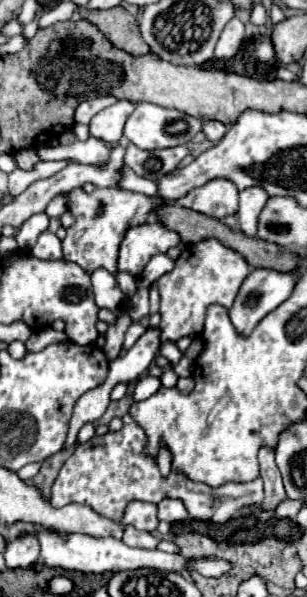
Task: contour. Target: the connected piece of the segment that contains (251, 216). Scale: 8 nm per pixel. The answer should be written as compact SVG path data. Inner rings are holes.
M245 188L239 194L239 226L247 236L257 234L257 218L267 202L267 192L263 188Z

